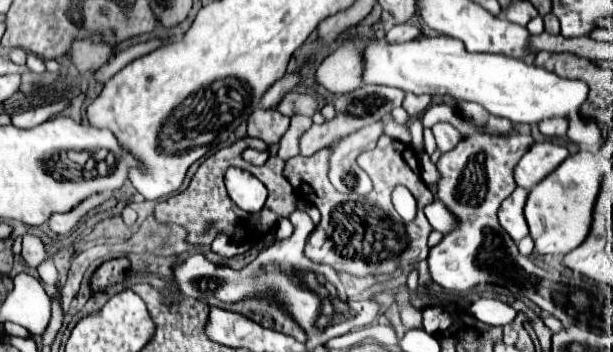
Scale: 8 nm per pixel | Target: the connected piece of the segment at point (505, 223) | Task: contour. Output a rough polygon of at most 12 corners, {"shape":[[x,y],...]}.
{"shape":[[516,188],[502,202],[498,220],[514,242],[528,236],[522,214],[528,190]]}

